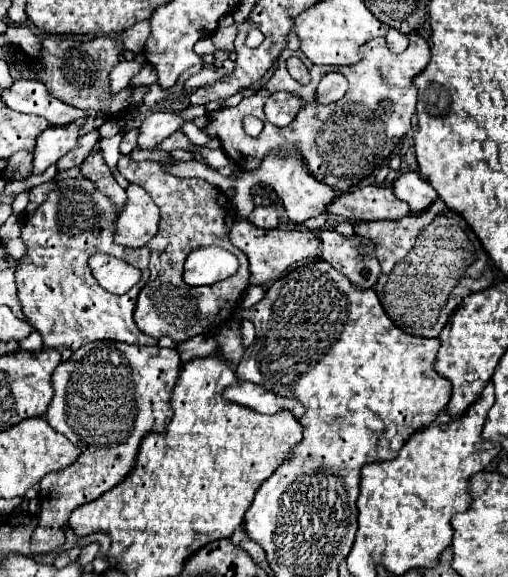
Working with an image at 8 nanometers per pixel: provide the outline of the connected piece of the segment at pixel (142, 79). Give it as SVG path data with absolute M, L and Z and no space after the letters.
M145 65L137 77L133 77L131 85L149 85L149 83L155 83L155 69L151 65Z

